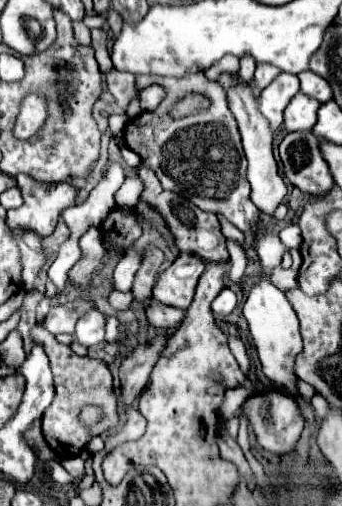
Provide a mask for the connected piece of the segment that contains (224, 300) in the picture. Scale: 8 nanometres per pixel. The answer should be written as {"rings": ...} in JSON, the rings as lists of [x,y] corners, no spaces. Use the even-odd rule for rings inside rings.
{"rings":[[[222,289],[220,293],[218,293],[218,297],[212,301],[212,311],[214,311],[214,315],[216,317],[226,317],[226,315],[230,315],[232,311],[234,311],[234,307],[236,307],[236,295],[234,295],[234,291],[232,289]]]}

